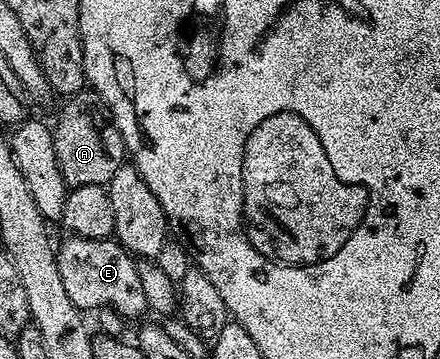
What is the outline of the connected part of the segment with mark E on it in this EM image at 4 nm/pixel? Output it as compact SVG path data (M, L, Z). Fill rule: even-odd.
M68 235L56 247L56 260L65 292L80 310L93 312L111 307L124 319L131 320L148 309L141 287L138 263L116 239Z

